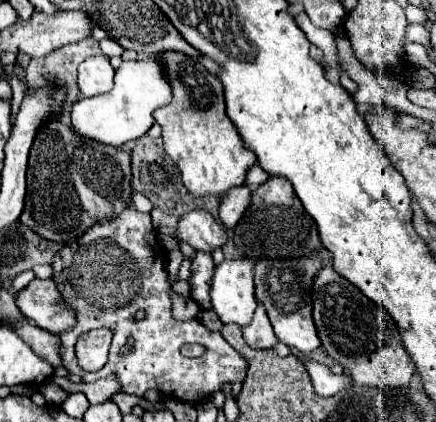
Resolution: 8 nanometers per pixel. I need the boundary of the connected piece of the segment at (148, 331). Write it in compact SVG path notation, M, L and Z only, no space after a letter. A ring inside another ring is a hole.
M124 207L120 215L94 223L80 237L66 243L54 255L52 269L52 281L56 283L60 299L74 311L76 317L74 327L56 333L60 339L62 365L70 373L80 375L84 383L116 375L120 391L124 393L144 397L146 391L156 389L180 401L198 403L208 399L212 393L222 391L226 383L242 381L246 377L248 361L238 355L220 331L210 331L198 319L178 321L172 317L166 251L160 249L152 217L140 213L136 207ZM138 309L146 311L144 321L136 321L134 315ZM96 327L106 327L114 333L110 359L104 369L86 373L76 363L74 345L82 333ZM128 337L134 339L132 349L122 353ZM186 343L200 343L206 347L206 353L202 357L188 359L180 353L180 347Z

